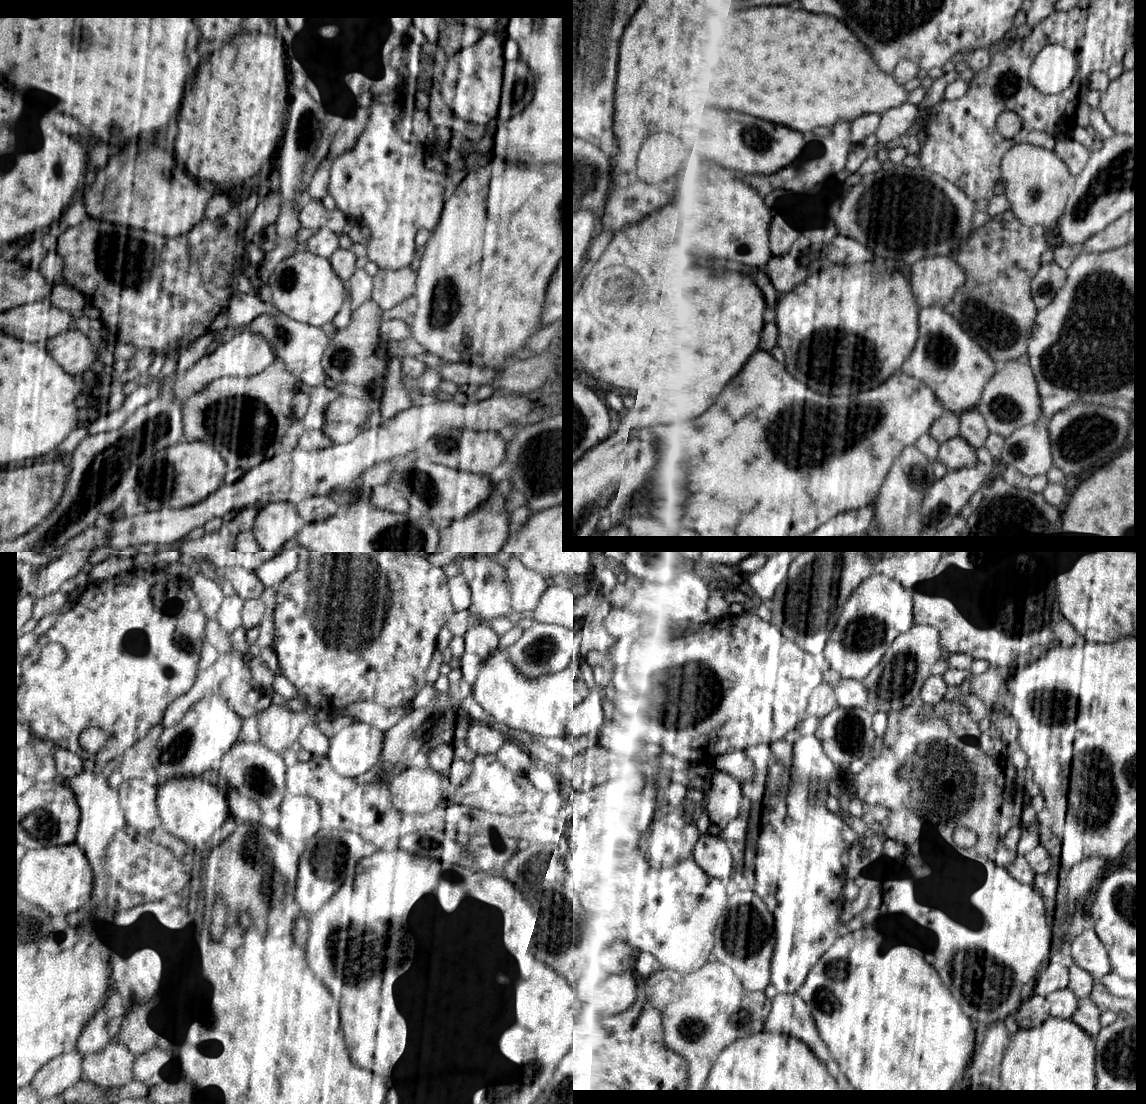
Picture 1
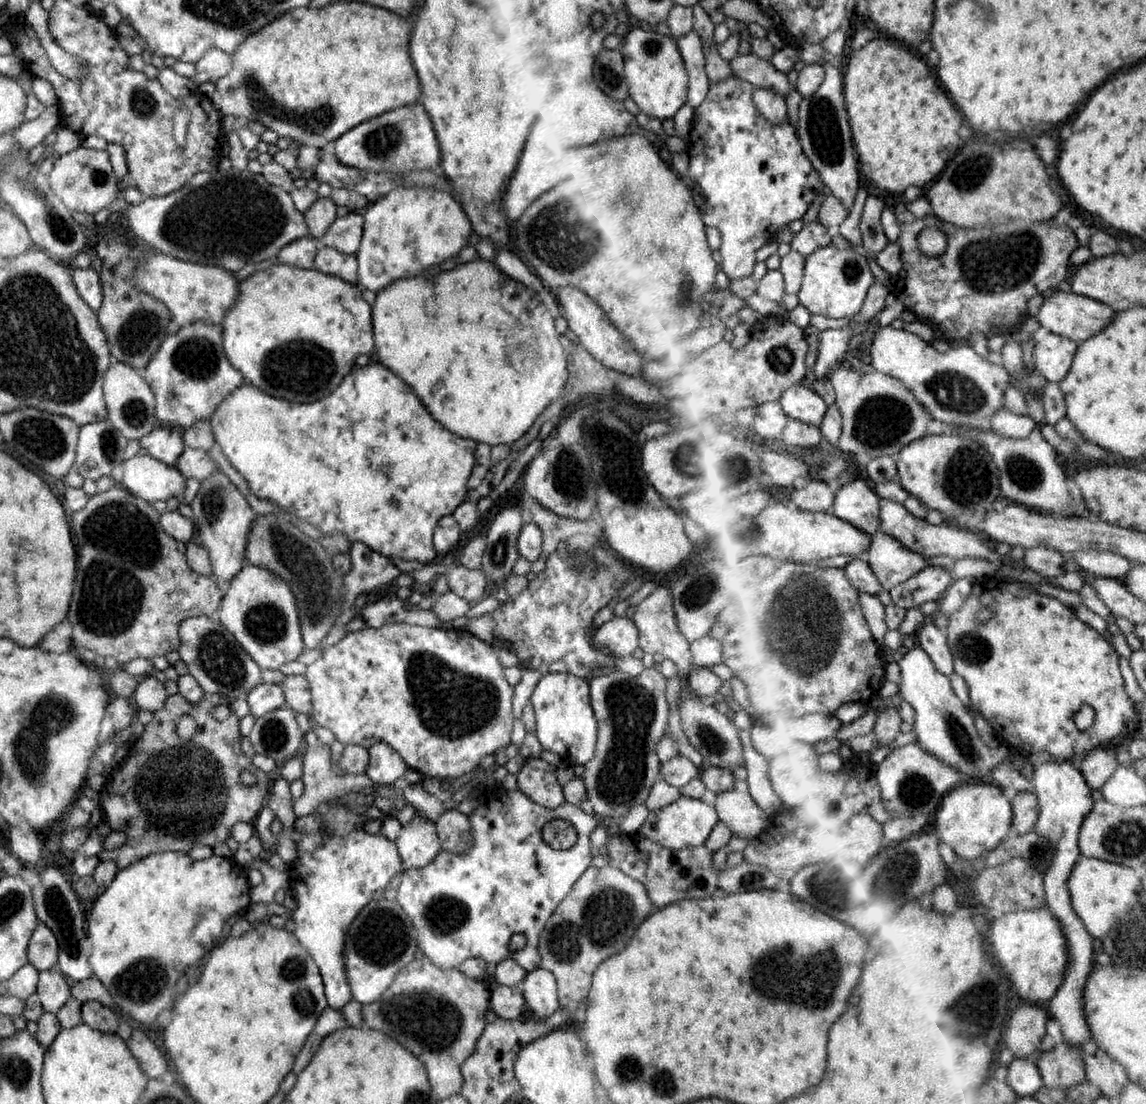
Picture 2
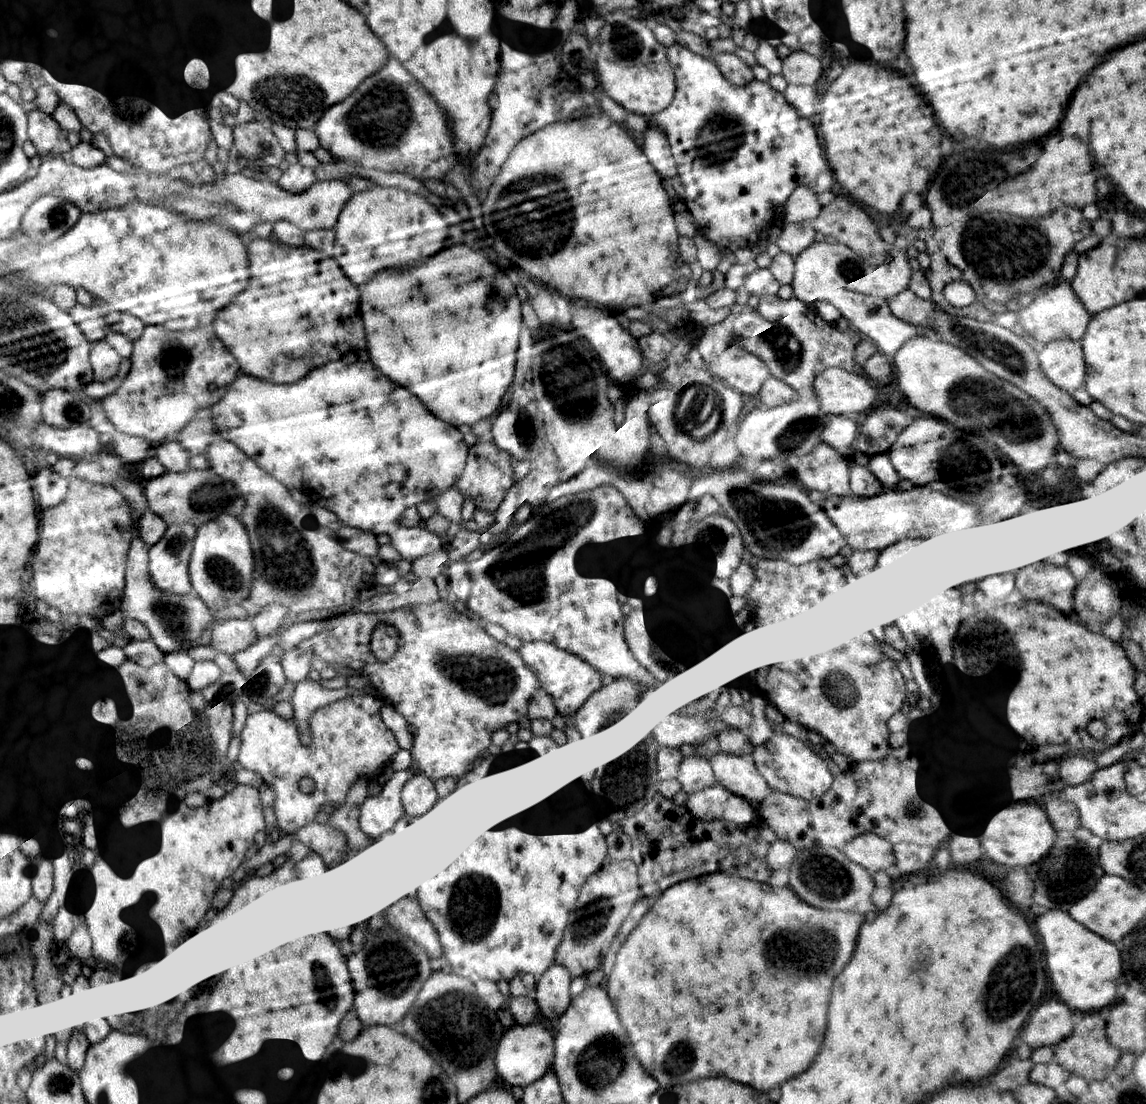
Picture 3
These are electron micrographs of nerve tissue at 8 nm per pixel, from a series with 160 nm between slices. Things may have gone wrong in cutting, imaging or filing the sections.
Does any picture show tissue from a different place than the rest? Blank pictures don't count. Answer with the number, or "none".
none

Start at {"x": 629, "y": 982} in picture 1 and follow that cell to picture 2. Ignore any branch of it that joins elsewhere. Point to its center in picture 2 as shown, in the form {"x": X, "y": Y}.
{"x": 507, "y": 1002}

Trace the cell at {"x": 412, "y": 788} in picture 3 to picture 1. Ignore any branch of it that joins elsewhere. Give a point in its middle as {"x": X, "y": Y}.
{"x": 711, "y": 854}

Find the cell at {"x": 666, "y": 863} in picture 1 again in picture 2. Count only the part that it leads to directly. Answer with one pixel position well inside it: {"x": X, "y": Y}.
{"x": 455, "y": 832}

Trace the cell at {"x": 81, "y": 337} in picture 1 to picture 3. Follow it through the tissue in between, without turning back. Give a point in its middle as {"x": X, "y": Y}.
{"x": 1064, "y": 363}

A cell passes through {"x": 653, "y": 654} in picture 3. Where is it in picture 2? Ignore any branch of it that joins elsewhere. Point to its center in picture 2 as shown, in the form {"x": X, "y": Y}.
{"x": 709, "y": 731}

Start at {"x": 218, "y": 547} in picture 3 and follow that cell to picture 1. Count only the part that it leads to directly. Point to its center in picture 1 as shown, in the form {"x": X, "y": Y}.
{"x": 878, "y": 611}

